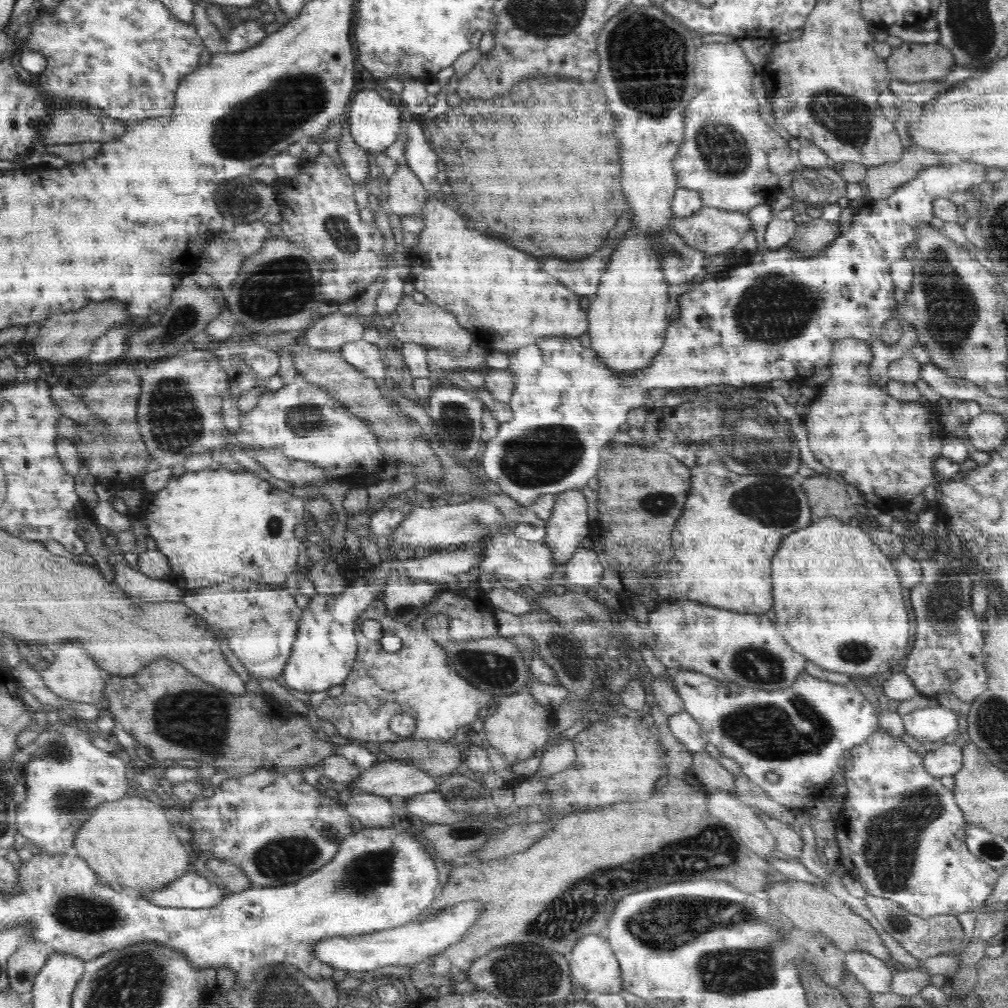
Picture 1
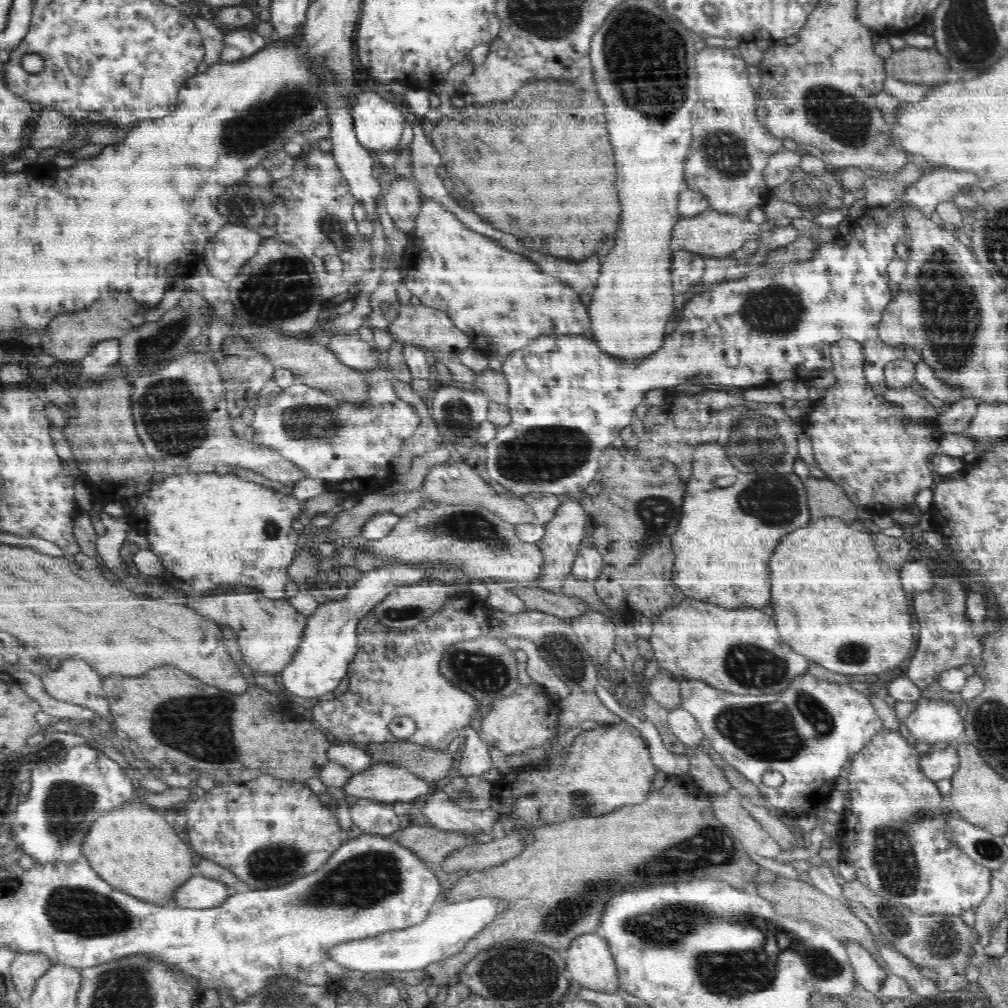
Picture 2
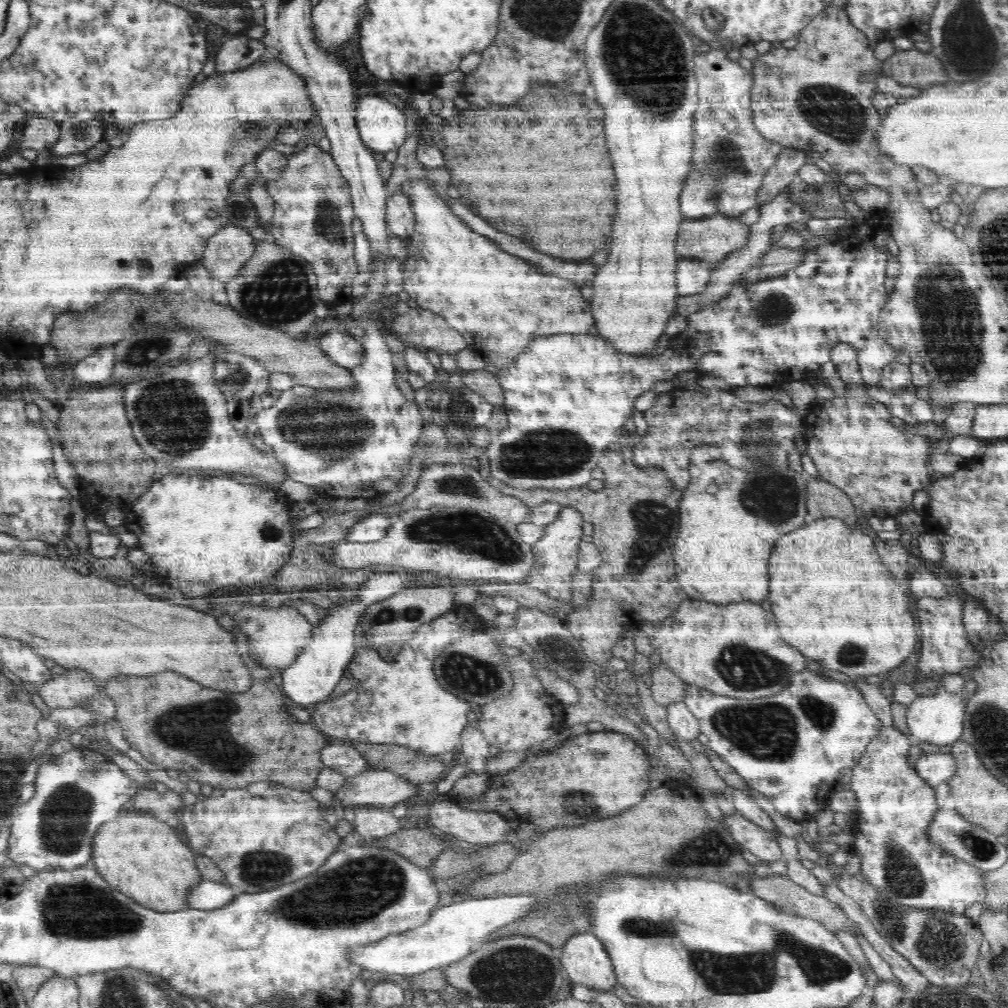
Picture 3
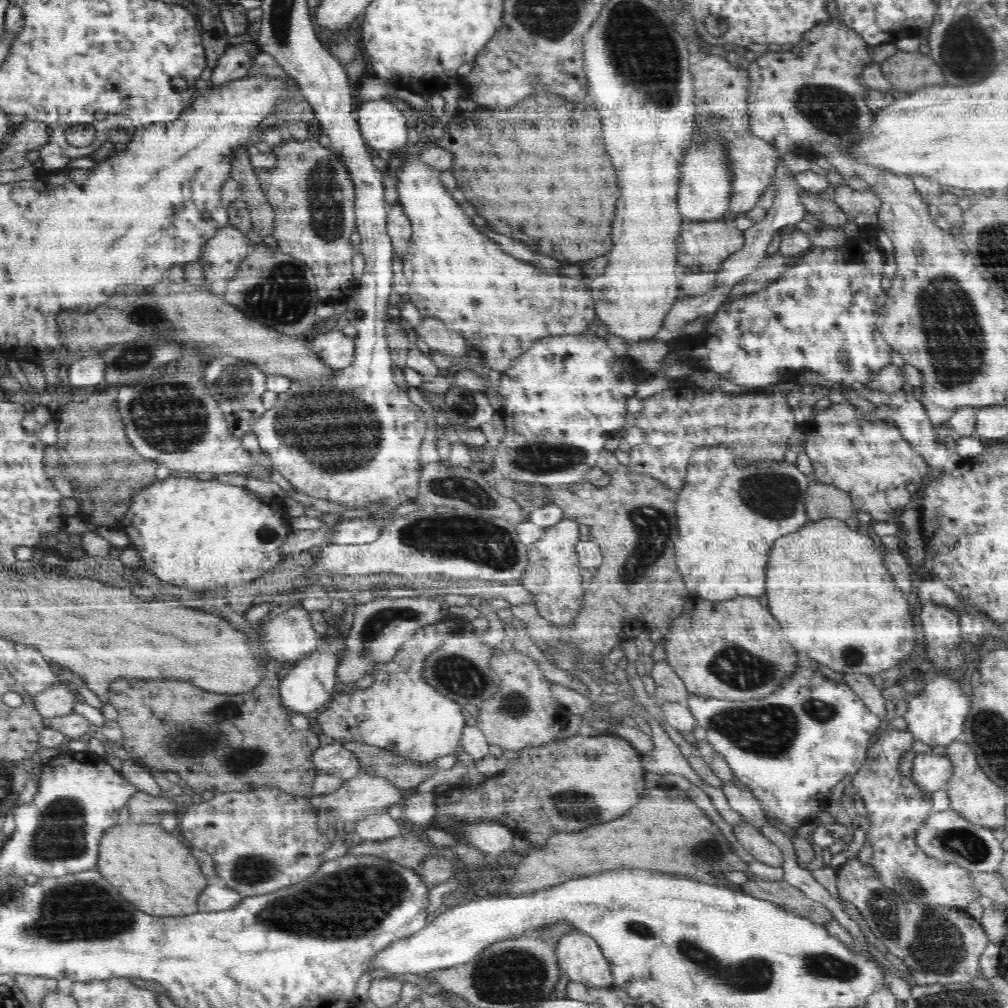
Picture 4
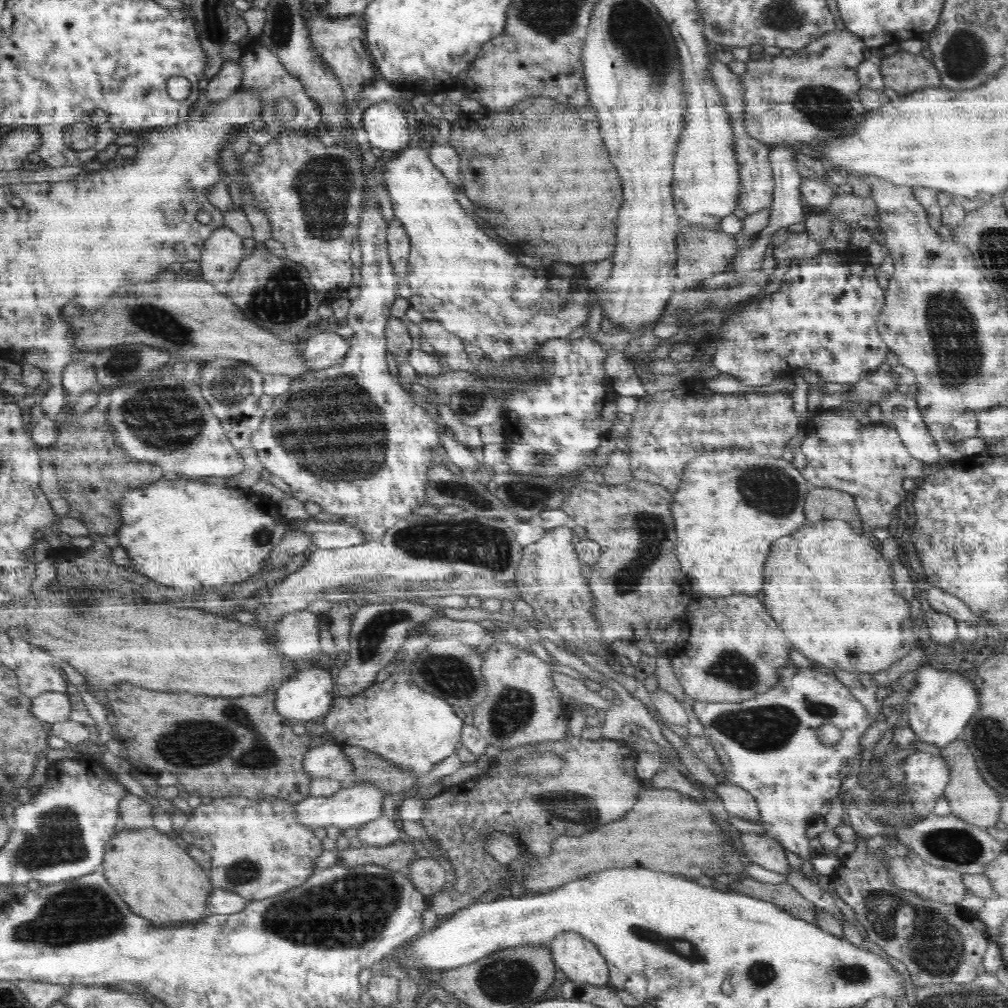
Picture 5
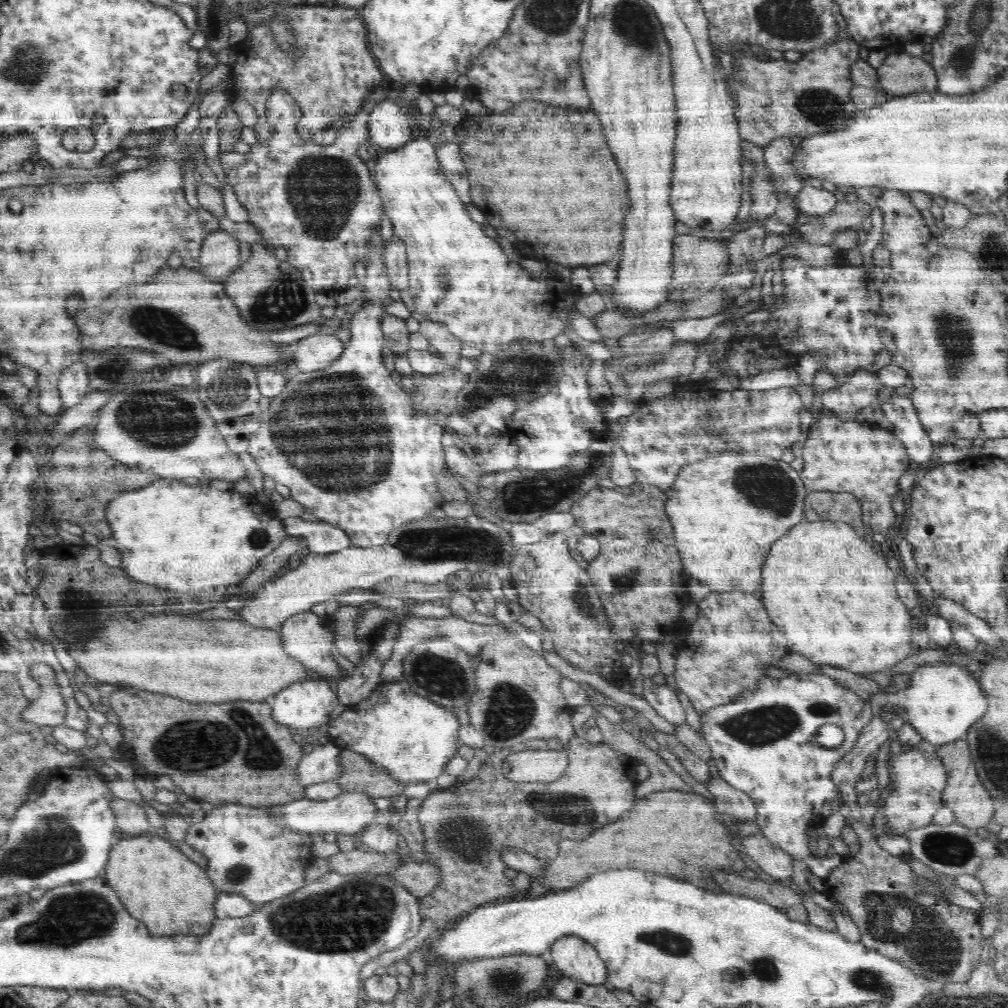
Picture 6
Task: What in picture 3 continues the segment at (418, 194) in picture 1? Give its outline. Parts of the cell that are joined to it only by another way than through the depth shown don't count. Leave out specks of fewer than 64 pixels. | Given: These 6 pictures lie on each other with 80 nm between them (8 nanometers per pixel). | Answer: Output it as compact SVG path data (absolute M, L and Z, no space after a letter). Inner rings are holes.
M403 191L388 195L385 209L388 230L400 241L408 243L416 224L416 217L414 217L408 195Z

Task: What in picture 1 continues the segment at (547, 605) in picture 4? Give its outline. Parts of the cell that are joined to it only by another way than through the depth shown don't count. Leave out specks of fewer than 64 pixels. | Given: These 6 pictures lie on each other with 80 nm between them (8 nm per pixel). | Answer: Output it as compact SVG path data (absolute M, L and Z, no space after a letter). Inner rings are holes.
M580 490L556 494L556 505L545 526L543 543L551 550L553 564L558 568L582 547L582 540L592 534L589 524L590 505Z

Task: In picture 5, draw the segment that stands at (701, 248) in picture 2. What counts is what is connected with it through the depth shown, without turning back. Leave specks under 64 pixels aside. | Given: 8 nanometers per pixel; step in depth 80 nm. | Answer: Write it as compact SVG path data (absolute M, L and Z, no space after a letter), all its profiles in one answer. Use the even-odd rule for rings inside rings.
M683 224L683 231L679 239L677 254L677 277L688 283L686 289L696 289L699 282L711 278L716 273L729 270L729 265L738 254L735 236L724 233L719 227L714 229L698 229Z

